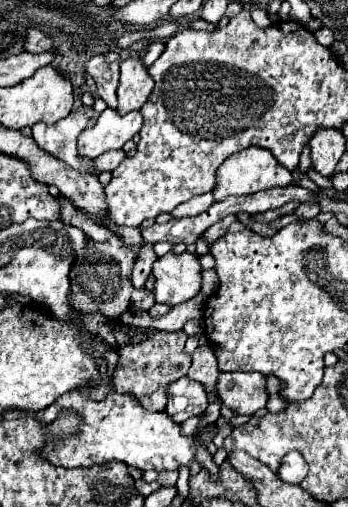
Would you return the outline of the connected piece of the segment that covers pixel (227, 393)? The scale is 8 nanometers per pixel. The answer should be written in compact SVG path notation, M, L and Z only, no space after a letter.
M220 372L218 394L224 406L234 410L236 414L246 414L246 416L254 416L256 410L266 408L270 398L270 394L266 392L266 376L258 372Z

